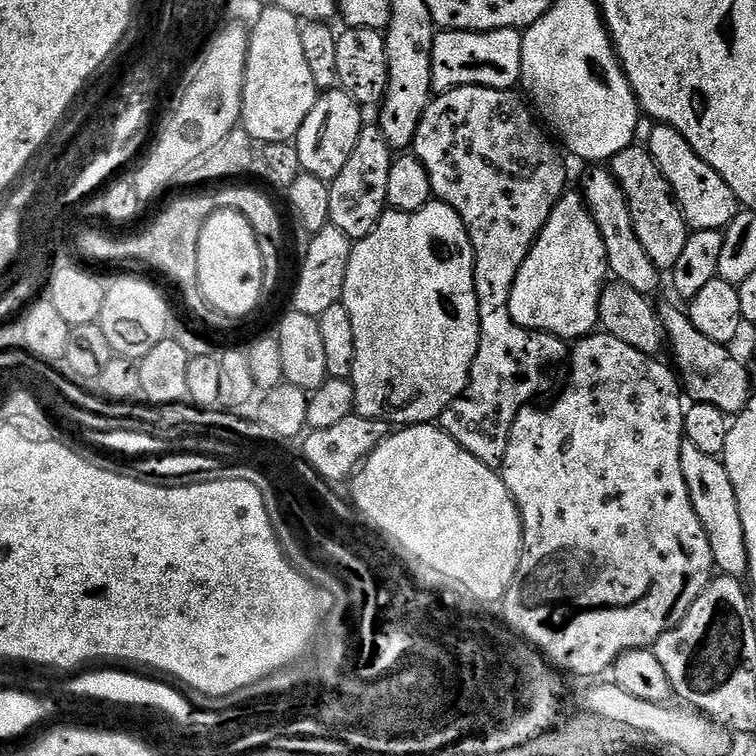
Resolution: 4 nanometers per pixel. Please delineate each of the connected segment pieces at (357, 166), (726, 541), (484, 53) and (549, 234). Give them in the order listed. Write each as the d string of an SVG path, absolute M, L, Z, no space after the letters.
M372 122L358 134L358 143L354 145L354 154L342 166L342 174L328 184L330 194L330 224L342 230L352 242L366 238L374 230L388 208L386 185L390 182L390 166L394 159L394 150L386 142L379 123Z
M684 442L680 445L680 465L682 466L682 478L686 478L686 490L690 494L692 509L702 526L704 538L708 542L713 565L725 576L743 577L748 571L746 538L742 535L742 517L738 515L738 501L734 499L734 486L730 482L730 474L726 474L723 459L720 456L702 454L698 446Z
M514 28L493 32L437 31L432 43L432 87L437 93L449 92L461 84L512 90L520 84L523 35Z
M565 191L554 206L510 290L510 314L518 326L548 332L565 342L575 342L597 331L598 302L610 276L602 234L588 213L583 195L572 191Z

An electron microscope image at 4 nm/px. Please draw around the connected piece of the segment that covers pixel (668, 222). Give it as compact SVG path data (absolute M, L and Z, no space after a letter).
M633 146L622 150L610 161L610 171L624 192L626 202L630 206L630 218L634 226L634 234L638 234L638 242L642 242L646 254L650 254L650 262L654 262L654 266L658 269L671 270L674 262L678 262L682 249L686 247L690 229L684 220L684 215L674 198L674 194L670 190L670 186L666 182L666 178L662 174L662 170L658 170L658 162L654 162L654 158L648 152L647 147Z

